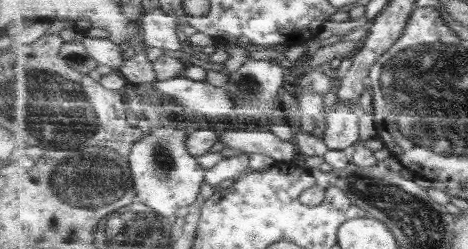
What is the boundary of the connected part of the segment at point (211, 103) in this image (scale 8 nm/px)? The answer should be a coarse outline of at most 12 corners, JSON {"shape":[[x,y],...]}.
{"shape":[[180,75],[155,90],[170,103],[229,116],[233,100],[225,88]]}

